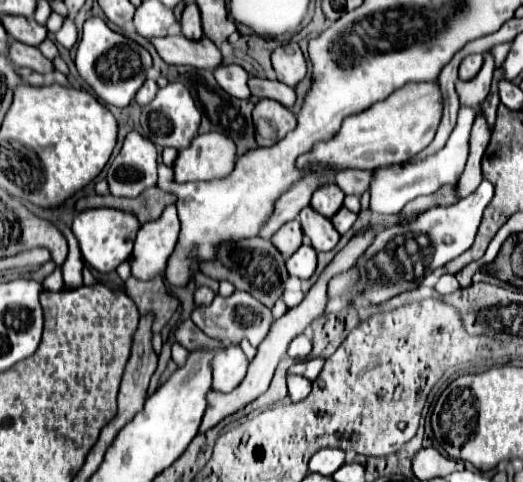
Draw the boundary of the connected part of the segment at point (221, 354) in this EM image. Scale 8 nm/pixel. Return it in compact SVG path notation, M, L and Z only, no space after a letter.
M227 346L219 350L211 360L211 372L213 372L211 390L227 394L233 388L237 388L245 378L247 364L249 362L239 346Z

